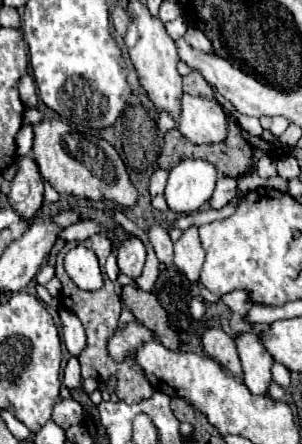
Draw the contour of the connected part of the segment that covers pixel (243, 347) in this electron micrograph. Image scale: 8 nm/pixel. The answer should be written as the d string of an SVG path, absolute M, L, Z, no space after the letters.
M246 332L236 342L238 354L242 360L244 370L244 384L252 394L268 394L270 382L272 382L272 358L266 354L266 348L262 342L258 342L258 332Z

